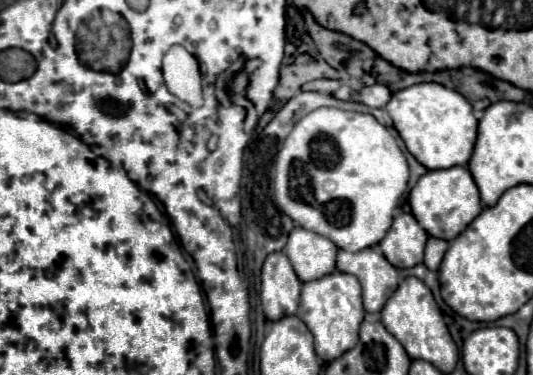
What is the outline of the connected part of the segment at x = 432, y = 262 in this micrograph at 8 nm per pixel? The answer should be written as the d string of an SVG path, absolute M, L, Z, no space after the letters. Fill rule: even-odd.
M429 238L427 240L427 250L425 250L425 260L423 264L429 268L429 270L437 270L441 260L443 260L443 254L445 250L449 248L449 242L447 240L441 240L441 238Z

